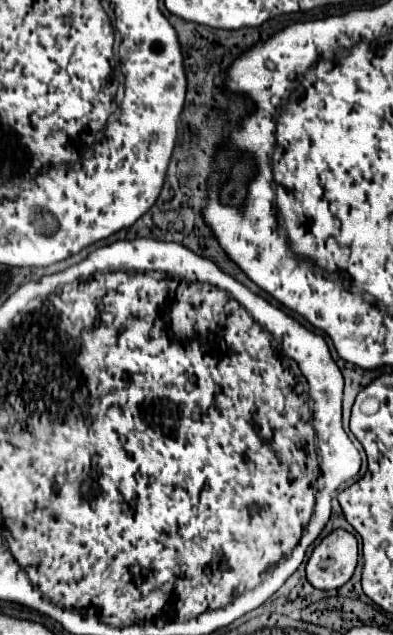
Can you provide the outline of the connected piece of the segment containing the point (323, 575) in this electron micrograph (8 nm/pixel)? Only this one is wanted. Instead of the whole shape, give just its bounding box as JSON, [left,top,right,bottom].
[307,529,357,589]

